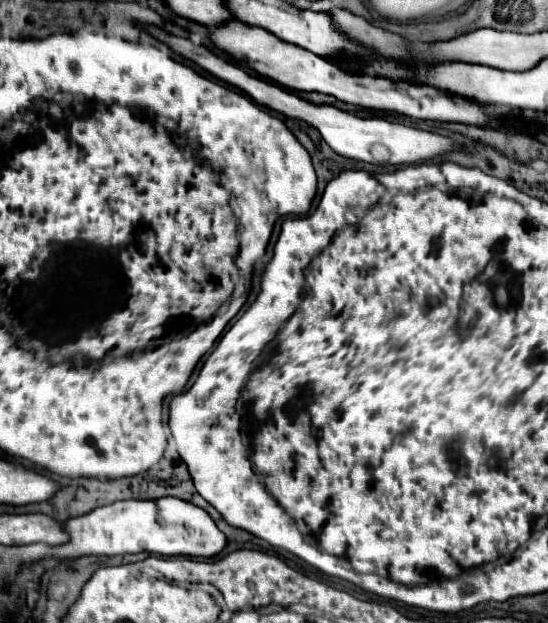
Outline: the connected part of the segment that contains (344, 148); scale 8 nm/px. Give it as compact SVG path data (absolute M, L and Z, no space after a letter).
M142 25L142 29L146 33L150 33L154 39L158 39L160 43L168 45L174 53L182 55L184 59L190 59L192 63L200 65L202 69L206 69L208 73L212 73L214 77L238 87L240 91L248 93L254 101L258 101L260 105L266 105L274 111L280 111L282 115L286 117L294 117L294 119L302 119L306 121L308 125L316 127L322 135L322 139L338 153L338 155L344 155L348 159L356 159L356 161L366 161L366 163L374 163L374 165L382 165L382 163L390 163L390 165L402 165L402 163L418 163L422 159L432 159L434 155L440 155L444 151L450 151L454 147L454 143L446 137L440 137L436 133L428 133L428 131L420 131L420 129L412 129L412 127L406 127L402 123L392 123L392 121L386 121L382 117L368 117L368 119L362 119L362 117L356 117L352 113L346 113L346 111L340 111L332 105L314 105L314 103L308 103L304 99L300 99L298 95L286 91L284 87L280 85L274 85L274 83L264 83L262 79L256 79L252 75L248 75L244 69L240 69L238 65L234 63L228 63L220 57L216 57L214 53L210 53L204 45L194 45L190 39L184 39L184 37L176 37L156 25Z

